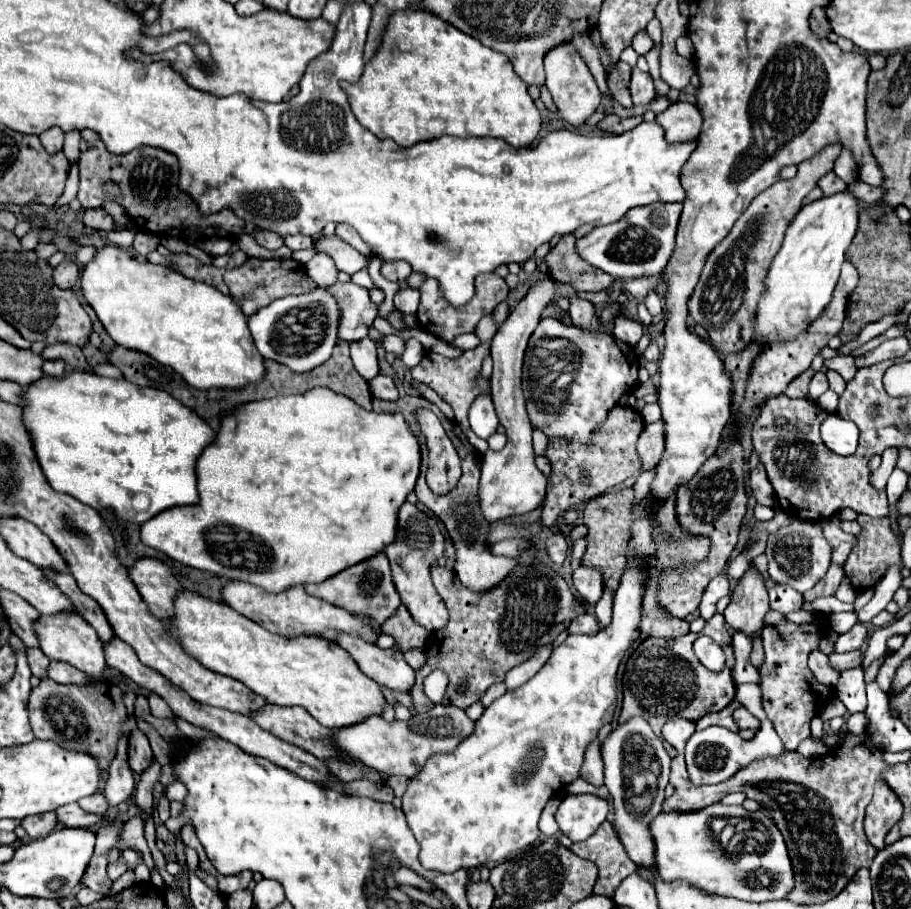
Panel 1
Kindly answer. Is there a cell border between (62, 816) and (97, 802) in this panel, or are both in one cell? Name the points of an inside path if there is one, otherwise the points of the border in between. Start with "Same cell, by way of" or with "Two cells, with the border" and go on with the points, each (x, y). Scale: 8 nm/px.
Two cells, with the border (78, 802), (83, 811), (95, 815), (104, 815)

